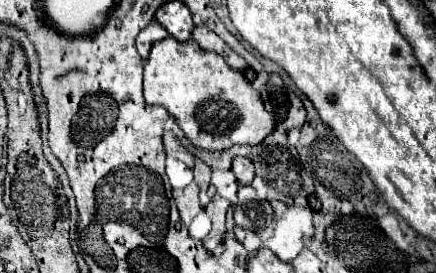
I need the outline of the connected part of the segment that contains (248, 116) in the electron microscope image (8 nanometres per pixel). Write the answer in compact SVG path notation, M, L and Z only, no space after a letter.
M166 37L152 45L150 57L144 63L144 99L148 105L166 107L178 127L184 131L186 139L198 149L222 151L232 145L258 145L276 125L268 111L262 107L258 91L246 81L246 77L240 71L228 67L222 55L200 49L194 39L180 43L174 37Z

